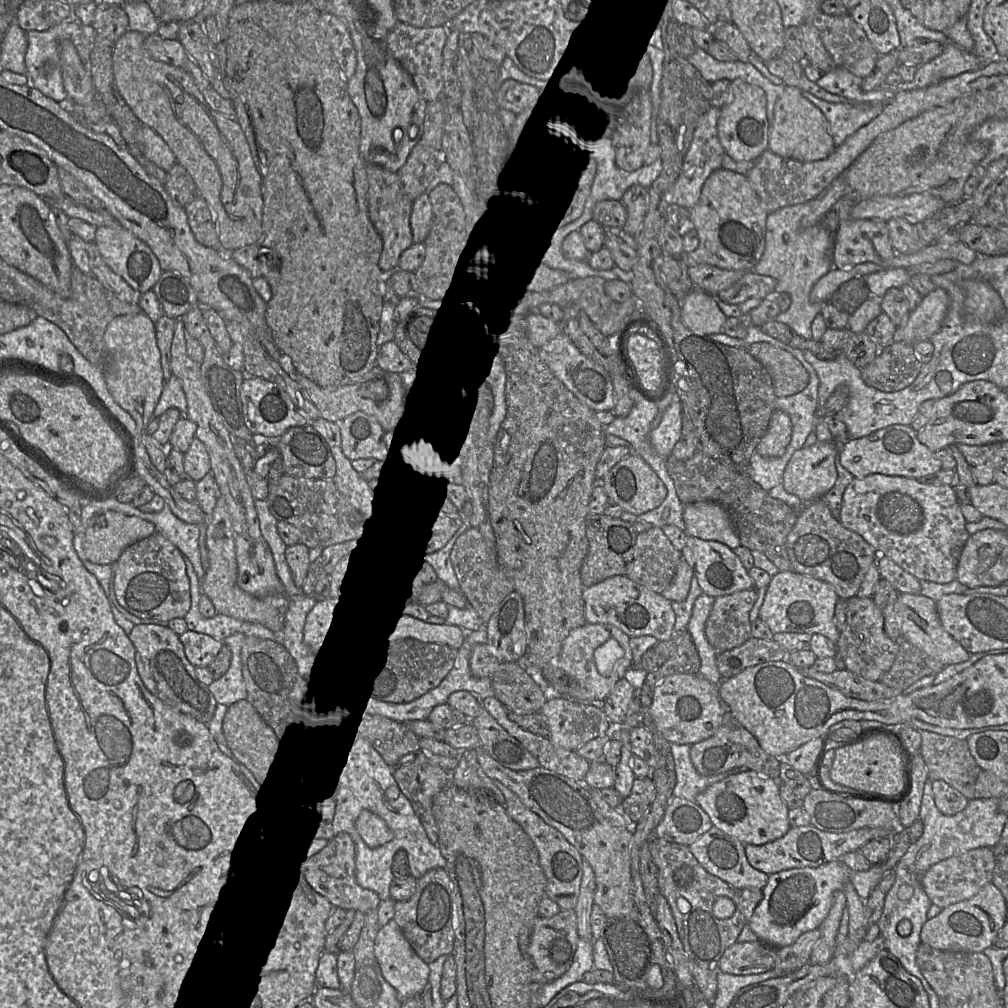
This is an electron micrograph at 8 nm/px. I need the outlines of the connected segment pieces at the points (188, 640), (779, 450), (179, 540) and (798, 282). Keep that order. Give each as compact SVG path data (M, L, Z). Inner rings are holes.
M189 629L179 635L179 640L184 646L187 659L194 667L208 667L223 646L223 641Z
M774 410L766 433L756 447L764 458L777 458L784 454L792 438L792 424L789 416L781 410Z
M167 502L164 503L162 510L159 512L146 513L141 511L140 518L153 523L155 526L155 532L161 534L169 541L171 541L183 553L183 555L190 560L196 572L196 575L200 580L200 587L201 587L201 580L204 577L205 570L203 569L201 564L199 547L198 547L199 525L190 524L180 520L177 516L175 516L172 513Z
M811 200L801 204L785 206L770 212L766 219L763 254L752 272L762 276L769 276L776 280L773 295L787 293L791 299L789 309L779 313L775 321L790 327L800 337L812 338L811 325L814 318L821 313L825 303L811 302L810 292L814 284L833 267L832 252L834 234L822 223L809 228L802 228L801 219L811 210Z

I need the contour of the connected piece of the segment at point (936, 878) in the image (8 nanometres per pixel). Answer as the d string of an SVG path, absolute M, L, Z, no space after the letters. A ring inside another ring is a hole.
M980 847L942 860L931 866L921 877L921 885L932 902L945 908L974 897L986 884L991 883L997 854L990 847Z

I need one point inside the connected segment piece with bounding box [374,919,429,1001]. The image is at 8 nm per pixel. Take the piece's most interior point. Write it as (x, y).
(399, 964)

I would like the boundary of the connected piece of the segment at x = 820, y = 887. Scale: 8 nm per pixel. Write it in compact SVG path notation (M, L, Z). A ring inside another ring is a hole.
M836 860L815 868L793 868L770 874L762 889L763 899L747 924L764 947L778 949L789 946L803 933L821 926L833 905L834 893L843 890L846 881L853 884L865 901L887 872L878 864L867 871L853 871L842 860Z

